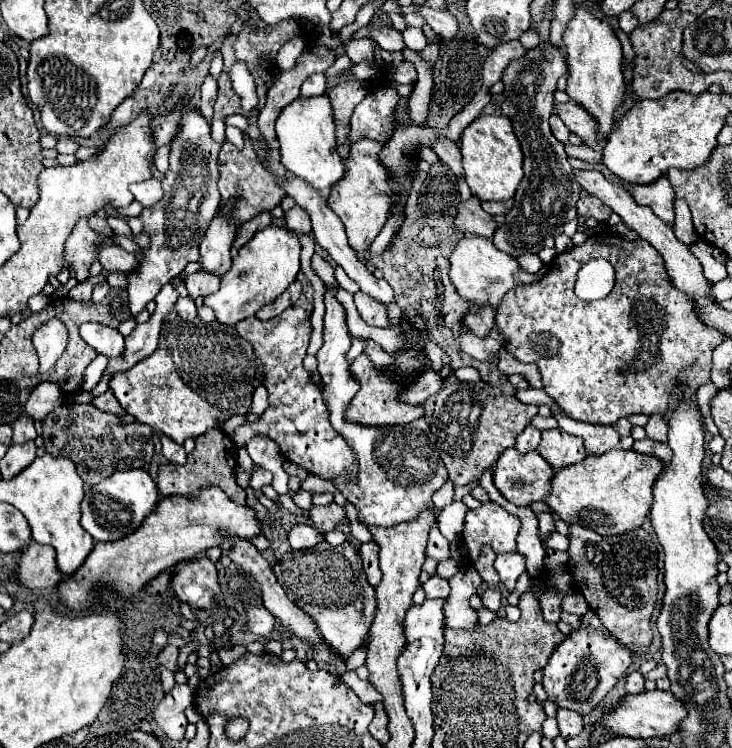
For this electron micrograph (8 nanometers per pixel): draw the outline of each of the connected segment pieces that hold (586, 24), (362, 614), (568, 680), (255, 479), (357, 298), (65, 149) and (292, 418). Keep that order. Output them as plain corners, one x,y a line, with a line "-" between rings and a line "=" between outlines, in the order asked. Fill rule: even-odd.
580,5
576,9
576,17
566,25
564,31
564,47
570,65
570,77
564,93
570,97
570,101
578,103
594,117
598,131
598,147
604,147
606,139
616,127
614,113
626,97
626,83
622,75
622,47
608,23
596,19
=
322,541
312,549
288,551
278,559
272,569
276,571
276,579
278,583
282,583
288,597
316,621
322,631
322,637
336,655
346,659
358,645
368,639
368,629
376,611
374,589
366,579
358,551
354,551
348,541
338,547
330,545
328,541
-
338,601
356,603
340,605
=
588,611
588,615
582,617
582,627
572,631
564,639
564,643
560,643
558,649
552,653
548,665
544,667
542,679
544,691
550,701
580,715
594,711
602,703
602,699
626,673
634,659
632,651
618,645
618,641
602,627
600,619
596,617
598,615
594,615
594,611
=
254,465
254,469
252,469
252,481
250,481
250,487
252,487
254,491
260,491
264,485
270,485
270,483
272,483
272,475
270,475
270,471
266,471
264,467
=
356,293
354,295
354,303
362,315
362,319
368,323
368,325
374,325
374,327
388,327
388,313
386,313
386,307
376,303
374,299
366,297
364,293
=
58,137
58,143
54,149
58,153
74,153
78,149
78,143
72,137
=
290,307
270,321
248,317
236,325
236,331
246,341
250,341
254,353
260,357
266,371
264,387
270,395
270,407
264,411
260,421
244,423
234,429
230,437
236,441
236,445
244,447
250,437
266,435
278,443
282,455
288,461
304,467
308,473
328,481
336,481
340,475
354,479
358,473
354,451
330,423
330,411
322,395
322,385
312,383
310,373
302,367
302,359
306,357
306,347
312,333
310,315
300,307

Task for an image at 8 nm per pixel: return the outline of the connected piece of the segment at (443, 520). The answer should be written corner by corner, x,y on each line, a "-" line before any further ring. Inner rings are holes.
454,501
448,507
444,507
444,511
438,515
440,531
450,543
458,543
462,539
462,525
466,511
468,507
462,501

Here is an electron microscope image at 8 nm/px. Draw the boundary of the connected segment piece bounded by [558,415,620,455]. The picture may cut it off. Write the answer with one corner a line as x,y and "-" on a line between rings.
562,415
558,425
570,433
576,435
584,441
584,447
590,455
602,455
608,453
612,449
618,447
620,443
620,435
618,431
610,425
610,427
602,427
602,425
590,425
590,423
582,423
582,421
574,421
568,415

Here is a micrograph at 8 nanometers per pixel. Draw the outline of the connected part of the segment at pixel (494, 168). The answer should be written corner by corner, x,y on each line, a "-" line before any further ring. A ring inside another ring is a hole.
480,115
462,133
462,165
466,183
480,201
506,201
514,197
522,181
522,151
510,119
504,115

